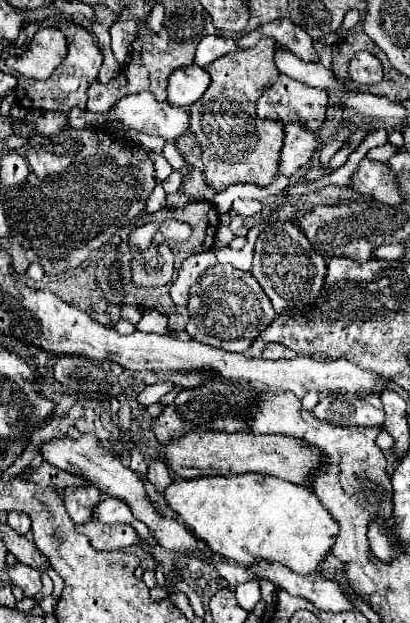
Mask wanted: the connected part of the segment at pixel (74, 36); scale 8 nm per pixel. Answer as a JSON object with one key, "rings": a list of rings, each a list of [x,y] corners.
{"rings":[[[79,23],[63,25],[63,33],[67,37],[67,57],[53,71],[53,75],[45,81],[27,79],[25,85],[17,85],[17,103],[25,109],[43,109],[43,111],[69,111],[73,107],[85,107],[87,103],[87,87],[97,79],[103,55],[95,43],[95,37]]]}

